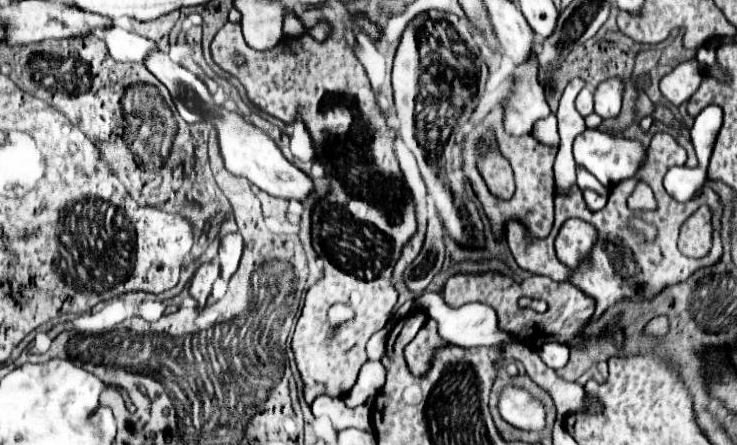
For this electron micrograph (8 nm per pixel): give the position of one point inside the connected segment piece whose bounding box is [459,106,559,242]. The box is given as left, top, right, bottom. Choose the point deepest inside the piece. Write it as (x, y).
(532, 161)

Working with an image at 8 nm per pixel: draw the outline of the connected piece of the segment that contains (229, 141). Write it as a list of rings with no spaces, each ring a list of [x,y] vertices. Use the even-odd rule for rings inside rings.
[[[157,50],[157,52],[149,54],[145,66],[159,82],[163,82],[167,86],[167,90],[173,96],[173,102],[177,106],[179,116],[187,124],[205,122],[217,132],[219,150],[221,150],[225,168],[229,172],[247,178],[251,184],[259,186],[263,192],[271,194],[271,196],[279,196],[279,198],[287,198],[287,200],[305,200],[307,198],[307,194],[313,190],[313,182],[281,154],[279,146],[275,144],[275,140],[267,132],[253,126],[241,112],[229,110],[225,106],[221,106],[221,108],[215,106],[207,84],[203,80],[199,80],[195,74],[179,70],[183,66],[171,62],[165,52]],[[189,84],[195,84],[195,90],[191,90],[191,96],[189,96]]]

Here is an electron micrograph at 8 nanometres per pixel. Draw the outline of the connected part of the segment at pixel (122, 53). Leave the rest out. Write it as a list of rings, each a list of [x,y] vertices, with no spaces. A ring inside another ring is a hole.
[[[117,26],[103,30],[103,38],[109,48],[109,54],[119,62],[145,62],[143,56],[157,48],[153,40],[125,32]]]

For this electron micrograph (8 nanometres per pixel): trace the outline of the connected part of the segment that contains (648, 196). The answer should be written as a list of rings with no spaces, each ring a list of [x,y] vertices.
[[[639,182],[639,184],[635,186],[635,190],[631,192],[631,196],[629,196],[627,202],[629,202],[631,210],[637,210],[637,208],[647,208],[647,210],[651,210],[651,208],[655,208],[655,198],[653,198],[651,186]]]

